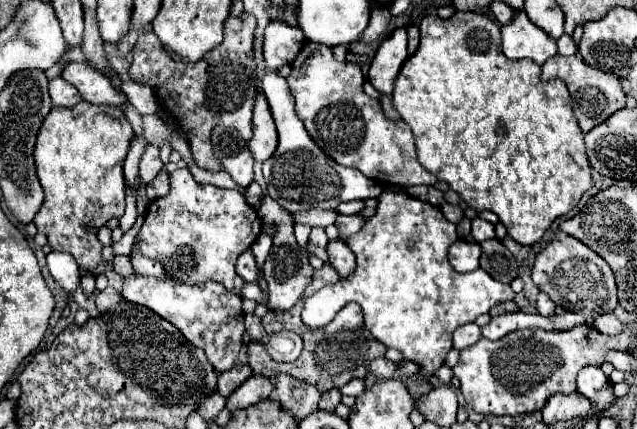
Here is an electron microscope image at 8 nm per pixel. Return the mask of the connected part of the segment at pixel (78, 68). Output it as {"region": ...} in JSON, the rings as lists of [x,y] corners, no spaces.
{"region":[[[84,61],[66,63],[66,67],[62,69],[62,79],[70,81],[70,85],[74,85],[88,103],[116,105],[120,109],[124,109],[126,105],[126,95],[116,91],[108,77],[100,75]]]}

